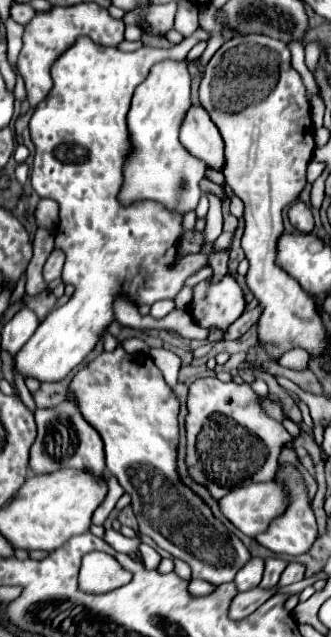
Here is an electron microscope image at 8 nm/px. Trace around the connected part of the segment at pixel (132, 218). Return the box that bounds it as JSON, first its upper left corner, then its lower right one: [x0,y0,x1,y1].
[16,39,206,381]

